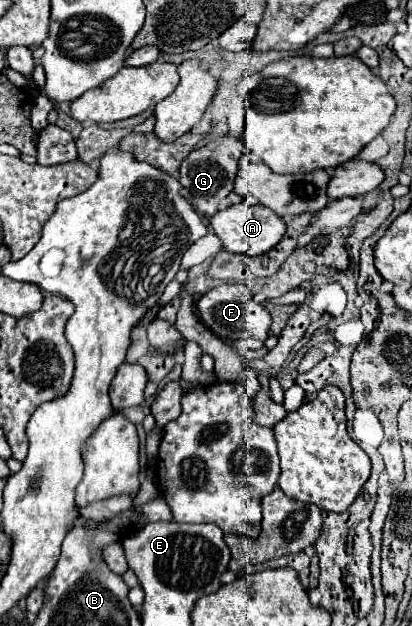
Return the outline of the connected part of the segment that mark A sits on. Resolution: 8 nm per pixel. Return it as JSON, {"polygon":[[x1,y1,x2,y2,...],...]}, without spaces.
{"polygon":[[244,201,212,215,210,227,214,227,214,233,220,237,222,247,226,251,244,253,244,255,262,255,270,251,270,247,274,247,278,239,282,239,286,233,286,223,274,211,270,211,264,205,248,205]]}

